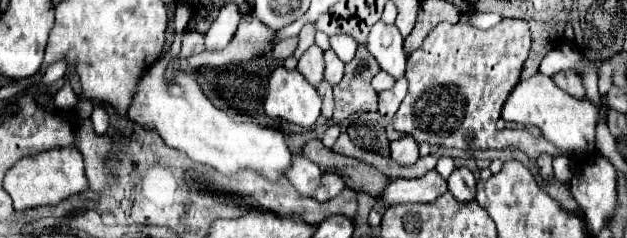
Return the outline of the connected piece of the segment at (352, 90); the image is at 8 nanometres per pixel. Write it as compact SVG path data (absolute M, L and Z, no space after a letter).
M365 48L345 64L343 80L333 88L335 112L333 120L341 122L357 112L377 112L377 94L373 92L371 78L379 72L379 64Z

